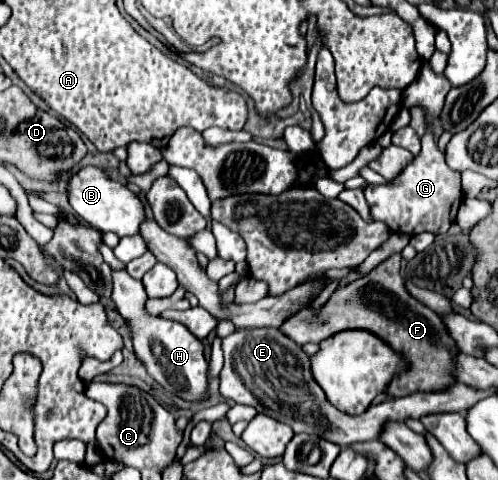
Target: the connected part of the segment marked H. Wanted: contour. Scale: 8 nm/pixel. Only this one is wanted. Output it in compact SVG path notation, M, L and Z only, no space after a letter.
M127 271L113 273L113 303L125 319L131 337L135 357L145 365L147 373L169 393L189 401L201 403L209 399L209 361L205 357L205 343L193 337L189 329L177 321L155 317L145 313L145 301L149 299L141 281L133 279Z

